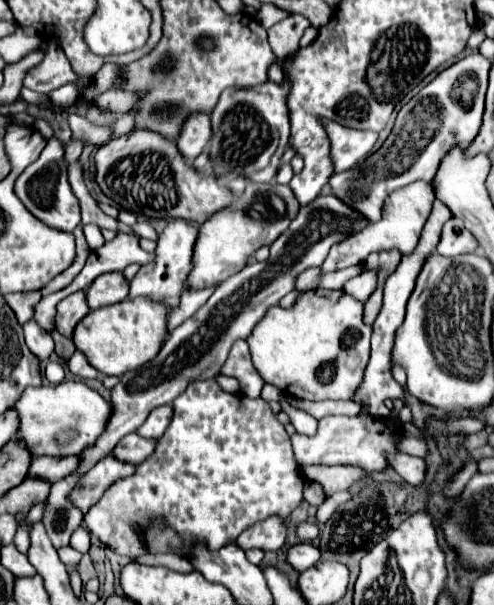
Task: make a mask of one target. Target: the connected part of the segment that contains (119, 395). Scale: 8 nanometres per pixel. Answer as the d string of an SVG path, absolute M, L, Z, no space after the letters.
M334 195L316 197L316 201L300 207L290 227L270 245L268 261L252 263L244 267L242 273L234 273L232 277L228 277L228 281L222 281L220 287L208 299L208 303L170 333L168 341L162 345L160 353L152 361L120 377L120 383L112 389L114 411L108 419L104 433L100 435L100 441L96 441L92 449L84 449L84 453L80 453L78 469L62 481L52 483L52 489L44 501L42 523L56 549L66 547L70 543L72 533L82 523L84 515L80 513L80 509L72 505L70 493L76 487L76 481L88 471L88 467L96 465L96 461L100 461L104 453L112 453L116 443L124 435L136 431L152 409L164 403L170 405L188 387L188 383L218 375L220 367L228 359L228 351L234 345L234 341L246 339L252 333L254 325L264 317L268 307L278 305L278 301L294 289L296 275L308 267L320 267L334 243L342 241L346 235L360 231L366 225L368 221L360 213L344 205Z

